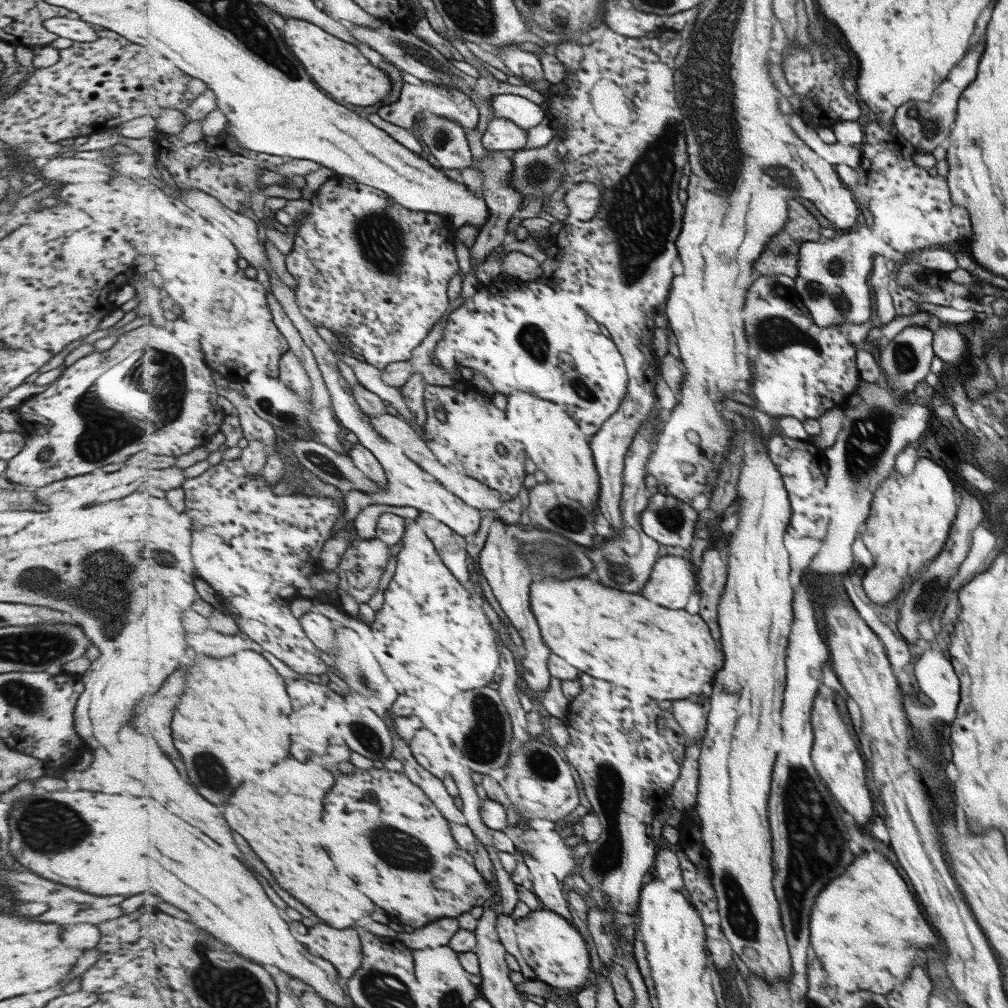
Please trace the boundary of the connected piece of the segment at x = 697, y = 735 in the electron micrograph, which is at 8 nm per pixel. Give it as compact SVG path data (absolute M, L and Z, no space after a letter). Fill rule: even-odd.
M677 700L673 706L673 714L675 720L679 722L685 739L688 740L688 746L702 742L706 737L708 729L708 716L705 708L697 702L691 700ZM689 739L694 740L693 743Z

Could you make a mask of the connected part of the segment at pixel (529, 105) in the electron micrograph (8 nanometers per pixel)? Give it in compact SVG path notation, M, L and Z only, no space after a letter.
M513 94L493 95L490 98L490 105L494 110L494 116L508 118L527 131L539 126L547 116L541 104L535 104L523 96Z

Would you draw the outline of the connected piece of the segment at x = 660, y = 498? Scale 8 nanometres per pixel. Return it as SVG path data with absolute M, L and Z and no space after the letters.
M661 489L655 493L642 514L644 531L665 546L690 549L697 537L699 512L689 502L679 500Z

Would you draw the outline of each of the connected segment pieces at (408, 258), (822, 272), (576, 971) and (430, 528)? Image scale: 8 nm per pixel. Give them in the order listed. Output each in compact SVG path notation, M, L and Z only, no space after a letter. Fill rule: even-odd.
M359 182L353 184L353 190L345 188L339 194L339 198L337 196L335 198L327 198L327 194L321 196L319 191L316 191L313 197L311 197L311 202L317 200L317 206L312 205L312 210L313 208L317 208L317 212L331 212L331 214L313 214L313 212L310 212L304 217L303 223L294 234L292 247L288 254L285 255L285 262L287 262L289 274L299 283L299 288L296 288L296 295L303 314L315 326L324 326L336 336L338 334L347 334L349 338L353 338L353 350L357 354L363 354L369 364L373 364L373 366L377 366L377 368L383 370L390 364L409 361L413 356L414 350L418 346L421 346L421 343L429 336L431 329L445 316L445 312L449 310L449 281L456 274L460 274L460 271L459 262L457 262L457 258L455 257L455 234L453 234L453 230L447 230L447 228L453 227L451 227L450 222L446 218L431 214L431 212L413 212L409 208L403 208L395 200L391 200L385 192L379 192L379 194L377 192L379 192L377 188L367 186L367 184L363 186ZM355 188L359 188L357 190L359 192L359 208L363 208L363 204L365 204L365 214L353 212L353 208L355 208Z
M859 229L848 230L832 239L802 244L795 288L805 301L815 324L823 327L861 324L872 318L872 292L867 277L872 271L871 256L875 248L875 242L869 242L867 238L863 242Z
M551 909L530 911L527 916L516 919L515 933L519 950L537 979L561 992L585 989L593 974L591 952L578 927Z
M420 512L415 519L418 527L428 534L434 541L438 553L443 557L443 562L451 569L451 572L461 581L463 586L469 590L469 554L467 553L467 542L464 536L457 534L447 523L441 522L428 512Z

